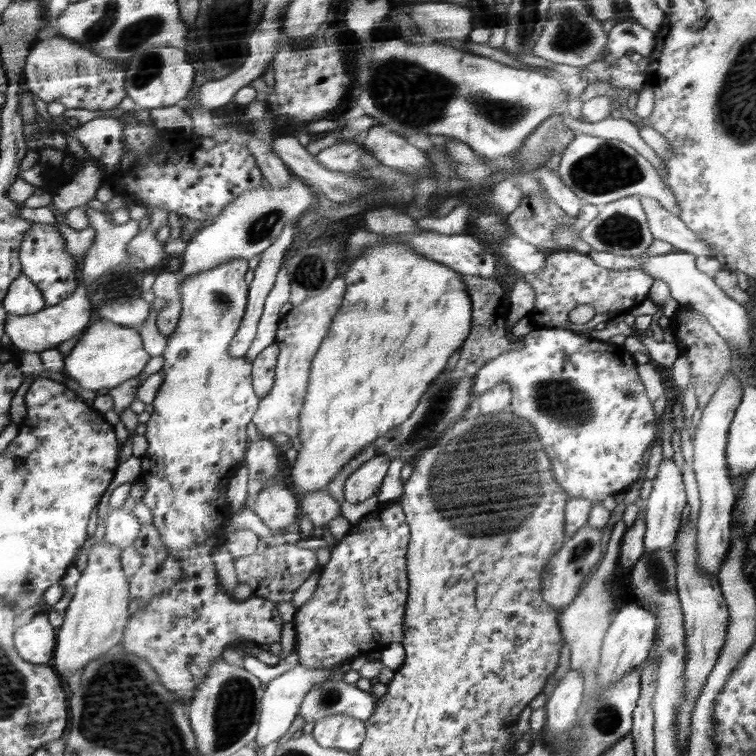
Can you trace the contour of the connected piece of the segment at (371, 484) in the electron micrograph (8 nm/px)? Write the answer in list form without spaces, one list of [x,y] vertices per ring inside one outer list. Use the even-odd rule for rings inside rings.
[[[372,455],[345,480],[344,500],[350,504],[360,504],[375,495],[386,476],[390,461],[386,455]]]

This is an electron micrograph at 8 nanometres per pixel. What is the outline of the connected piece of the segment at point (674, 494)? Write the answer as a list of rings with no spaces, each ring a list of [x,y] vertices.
[[[662,458],[658,466],[658,473],[652,479],[652,492],[648,496],[646,508],[646,530],[643,542],[643,551],[654,551],[670,548],[677,540],[677,531],[682,520],[682,512],[686,506],[686,492],[682,484],[682,474],[671,458]]]

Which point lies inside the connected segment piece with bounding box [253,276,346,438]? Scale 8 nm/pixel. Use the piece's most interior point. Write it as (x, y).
(301, 331)

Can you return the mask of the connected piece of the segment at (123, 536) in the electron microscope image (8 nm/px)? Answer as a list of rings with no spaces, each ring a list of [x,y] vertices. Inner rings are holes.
[[[131,497],[122,508],[110,510],[106,520],[106,541],[121,546],[124,551],[135,544],[145,525],[134,511],[135,504]]]

